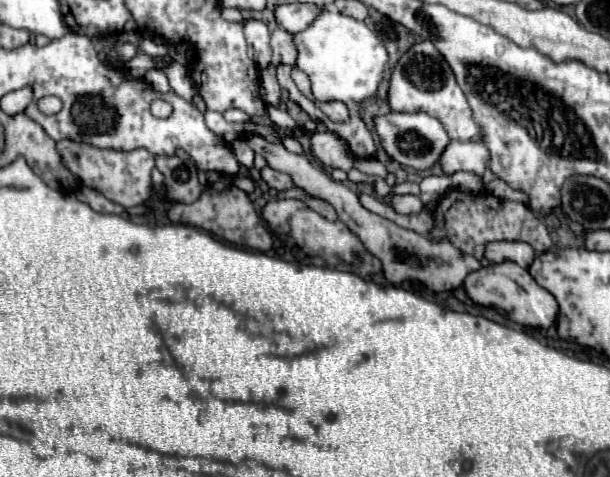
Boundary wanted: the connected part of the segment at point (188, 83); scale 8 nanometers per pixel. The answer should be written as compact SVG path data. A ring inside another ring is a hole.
M166 56L164 60L168 62L168 66L164 68L164 72L166 72L168 80L170 80L172 90L174 90L178 96L182 96L184 100L190 100L190 98L196 94L196 84L194 84L192 78L188 76L186 66L174 62L170 56Z

